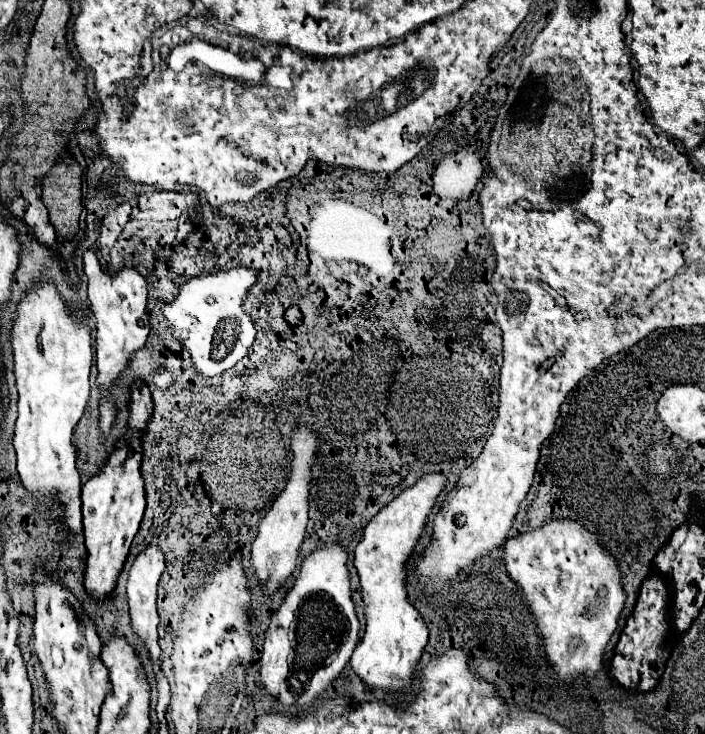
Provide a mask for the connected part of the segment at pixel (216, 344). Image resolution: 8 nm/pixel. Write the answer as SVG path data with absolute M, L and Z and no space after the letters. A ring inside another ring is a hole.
M235 267L227 271L217 271L209 275L193 277L187 285L183 285L179 297L173 303L163 305L163 315L167 317L173 337L183 341L183 345L191 351L195 361L195 369L207 377L221 375L223 371L235 367L249 351L255 341L255 323L243 311L243 303L257 283L259 273L247 267ZM177 317L181 323L175 323Z

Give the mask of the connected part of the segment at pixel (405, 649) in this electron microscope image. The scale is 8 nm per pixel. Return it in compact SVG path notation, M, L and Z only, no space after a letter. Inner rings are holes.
M429 473L413 487L389 501L365 527L365 535L355 549L355 567L361 579L365 603L365 635L353 651L351 667L369 685L381 691L407 691L417 659L427 645L427 625L407 599L407 561L411 559L427 517L445 489L443 473Z

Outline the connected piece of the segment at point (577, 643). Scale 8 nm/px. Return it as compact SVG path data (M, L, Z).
M553 517L535 531L507 539L505 567L535 615L545 657L561 679L595 675L627 599L617 559L609 549L579 523Z

